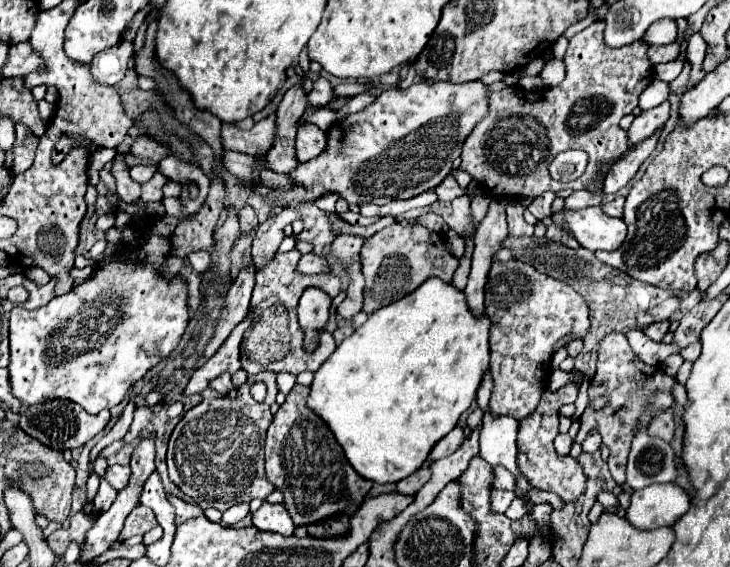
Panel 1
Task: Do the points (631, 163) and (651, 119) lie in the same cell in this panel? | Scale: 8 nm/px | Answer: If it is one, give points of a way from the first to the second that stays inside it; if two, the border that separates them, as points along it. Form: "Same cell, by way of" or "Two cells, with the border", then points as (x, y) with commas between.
Two cells, with the border (620, 158), (625, 158), (638, 144), (640, 144), (640, 142), (647, 140), (647, 137), (653, 136), (653, 133), (656, 133), (660, 130)

